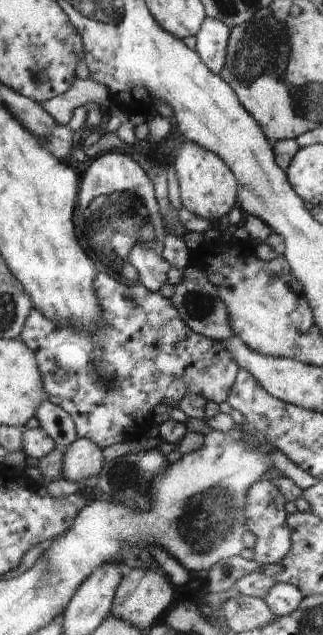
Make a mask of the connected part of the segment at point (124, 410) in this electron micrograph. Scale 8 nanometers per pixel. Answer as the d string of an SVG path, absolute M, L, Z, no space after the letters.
M102 272L98 273L95 285L103 320L94 331L62 327L33 308L21 332L23 342L37 355L46 398L70 415L80 439L91 440L101 449L118 442L138 441L152 426L148 418L158 404L178 407L186 394L197 394L218 404L227 399L239 366L223 341L195 333L159 290L152 292L136 283L126 286Z

